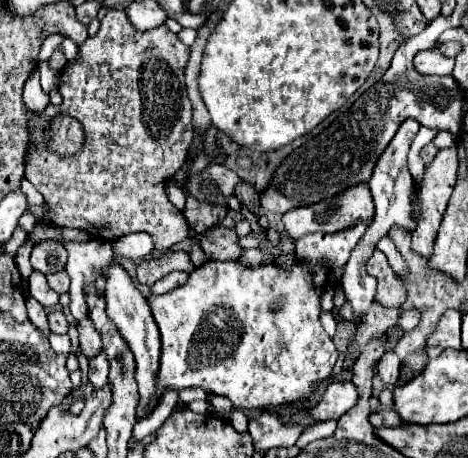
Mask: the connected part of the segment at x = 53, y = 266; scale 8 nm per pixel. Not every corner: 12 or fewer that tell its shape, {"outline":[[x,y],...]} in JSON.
{"outline":[[55,240],[35,244],[31,266],[43,274],[65,270],[67,250]]}

